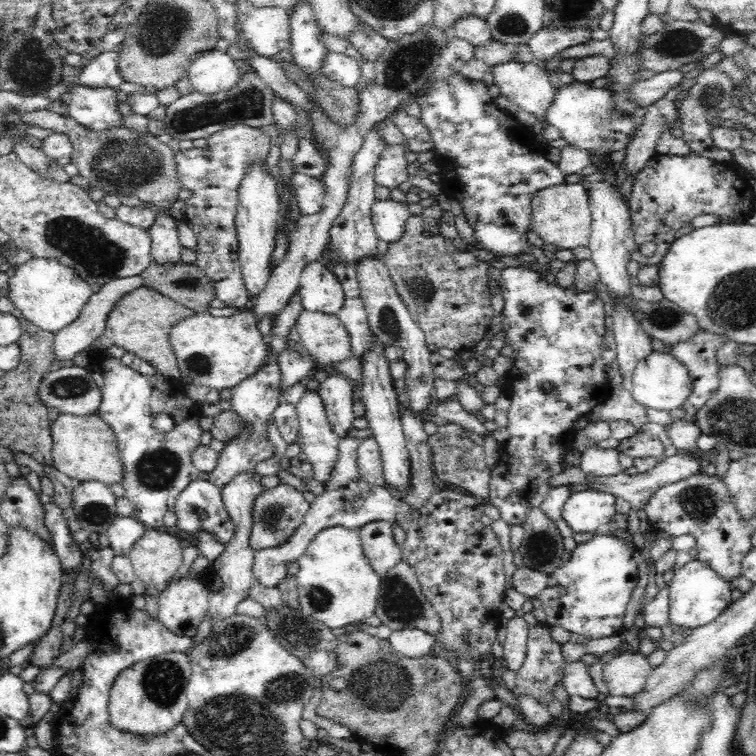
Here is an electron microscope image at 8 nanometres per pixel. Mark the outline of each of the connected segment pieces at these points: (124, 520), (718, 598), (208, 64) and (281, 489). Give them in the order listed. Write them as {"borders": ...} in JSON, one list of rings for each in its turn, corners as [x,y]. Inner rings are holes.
{"borders":[[[[117,516],[108,527],[109,544],[116,555],[127,555],[147,528],[134,516]]],[[[697,557],[688,564],[678,568],[668,576],[667,590],[669,591],[669,623],[676,630],[687,627],[700,628],[710,624],[734,602],[735,591],[730,582],[723,580],[712,568],[708,568]]],[[[214,48],[200,53],[197,59],[187,66],[187,76],[195,92],[214,95],[233,88],[240,81],[240,77],[243,76],[243,68],[227,52]]],[[[280,482],[274,488],[264,488],[260,492],[260,496],[254,500],[254,506],[252,506],[254,524],[252,524],[252,534],[250,534],[250,547],[252,547],[254,554],[258,549],[272,548],[284,544],[303,523],[309,504],[304,499],[302,492],[289,484]]]]}

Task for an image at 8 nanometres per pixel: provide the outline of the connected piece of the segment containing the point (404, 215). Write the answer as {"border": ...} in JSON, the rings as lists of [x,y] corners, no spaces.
{"border":[[[391,198],[375,200],[371,206],[371,220],[377,238],[387,243],[396,242],[403,236],[410,216],[412,214],[408,211],[408,205]]]}

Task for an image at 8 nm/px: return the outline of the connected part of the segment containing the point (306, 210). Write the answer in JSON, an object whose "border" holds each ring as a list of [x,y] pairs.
{"border":[[[294,173],[291,182],[295,187],[295,198],[300,214],[307,216],[322,210],[325,203],[325,186],[320,178]]]}

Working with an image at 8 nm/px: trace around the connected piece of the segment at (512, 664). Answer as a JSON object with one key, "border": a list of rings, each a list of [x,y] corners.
{"border":[[[514,617],[508,622],[508,634],[503,645],[507,669],[517,671],[523,664],[527,655],[529,629],[531,626],[524,618]]]}

